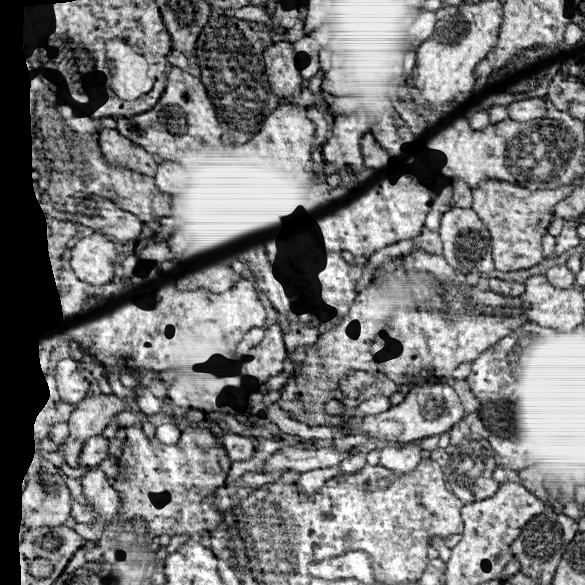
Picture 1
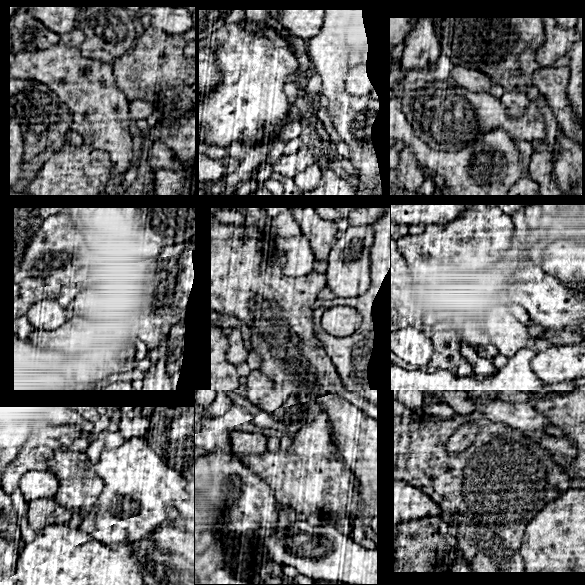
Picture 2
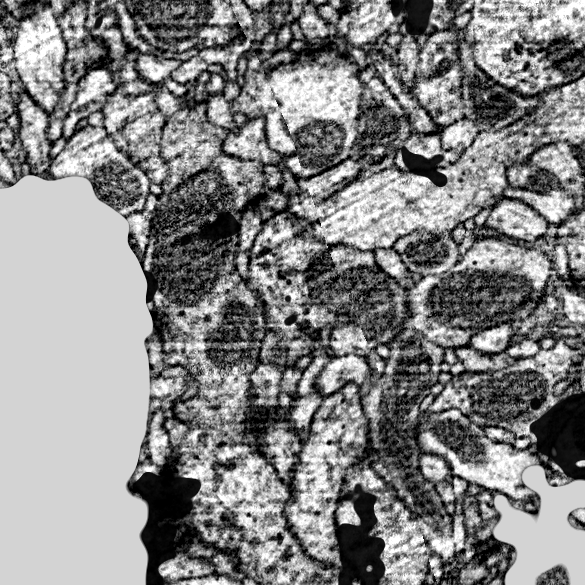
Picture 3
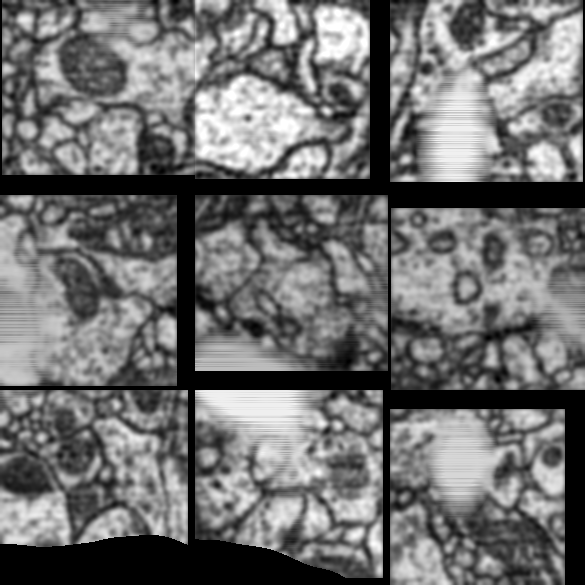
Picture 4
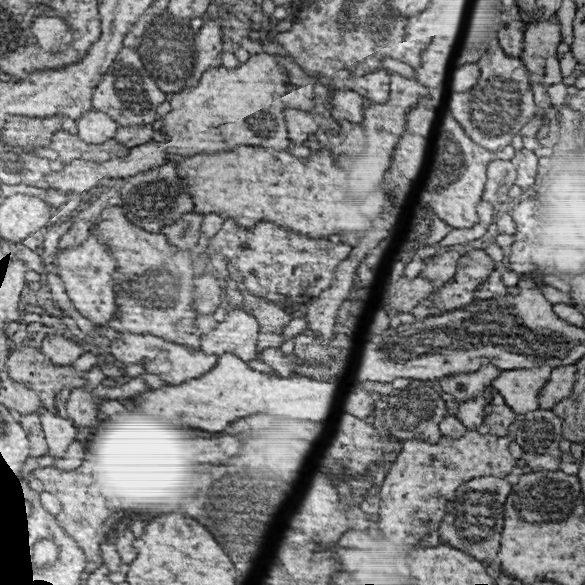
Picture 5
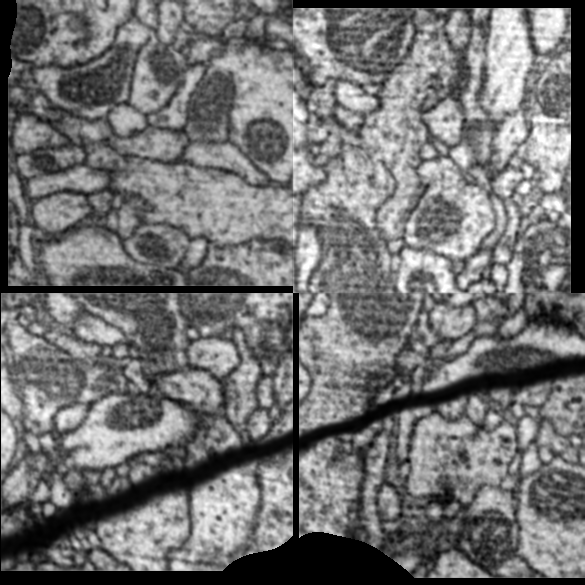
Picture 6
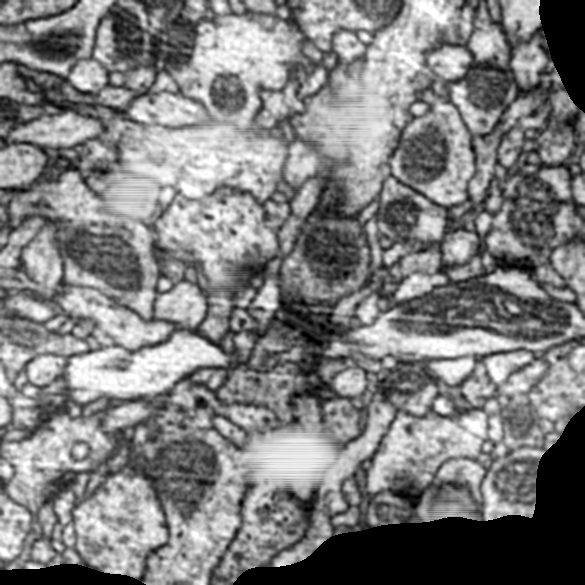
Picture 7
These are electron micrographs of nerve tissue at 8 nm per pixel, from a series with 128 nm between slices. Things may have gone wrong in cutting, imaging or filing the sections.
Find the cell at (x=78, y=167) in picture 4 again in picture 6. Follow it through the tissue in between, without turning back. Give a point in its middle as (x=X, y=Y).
(x=503, y=185)

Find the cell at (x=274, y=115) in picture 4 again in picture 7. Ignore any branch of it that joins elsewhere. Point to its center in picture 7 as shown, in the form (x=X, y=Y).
(x=197, y=161)

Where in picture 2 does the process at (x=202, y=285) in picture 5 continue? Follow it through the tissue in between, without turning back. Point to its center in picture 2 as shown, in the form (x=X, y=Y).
(x=249, y=106)

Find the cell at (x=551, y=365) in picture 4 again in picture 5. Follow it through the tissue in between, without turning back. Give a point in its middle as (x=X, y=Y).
(x=60, y=350)

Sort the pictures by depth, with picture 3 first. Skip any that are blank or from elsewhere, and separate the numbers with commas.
3, 6, 7, 5, 2, 1, 4

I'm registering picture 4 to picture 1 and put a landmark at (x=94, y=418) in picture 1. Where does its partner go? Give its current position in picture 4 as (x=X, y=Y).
(x=528, y=375)

